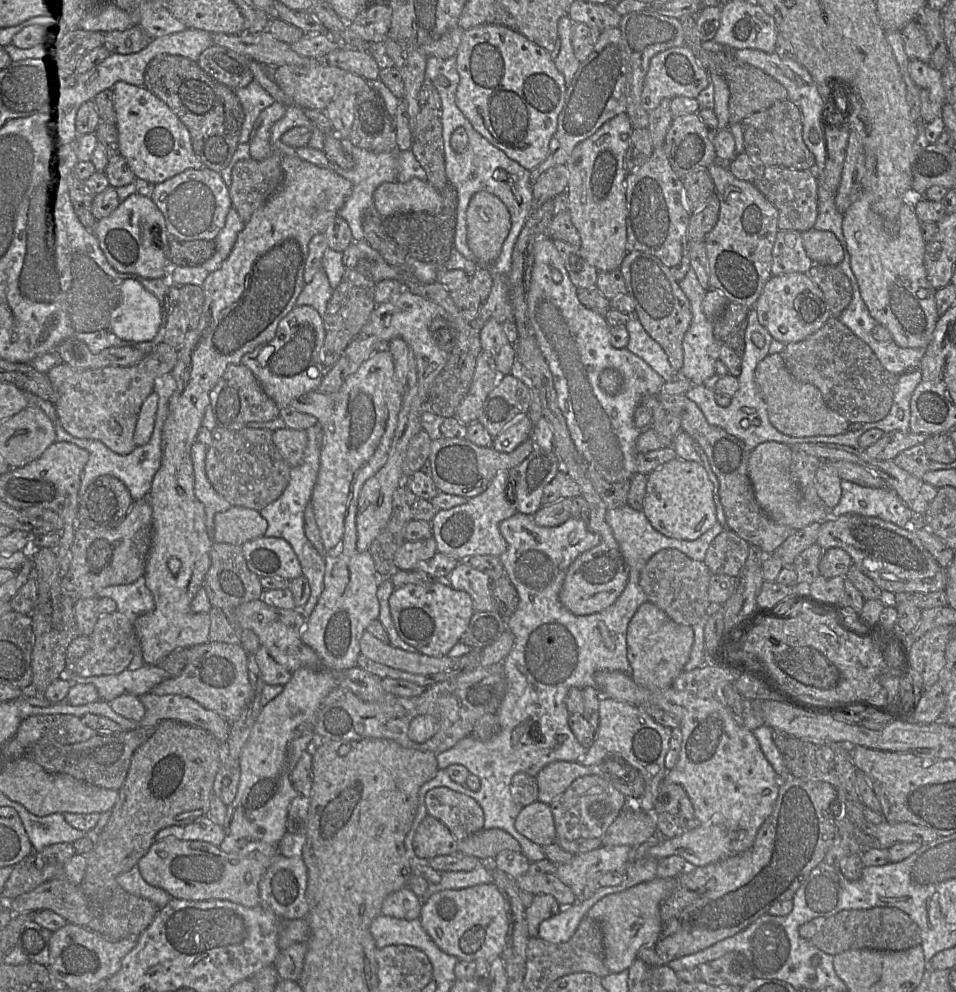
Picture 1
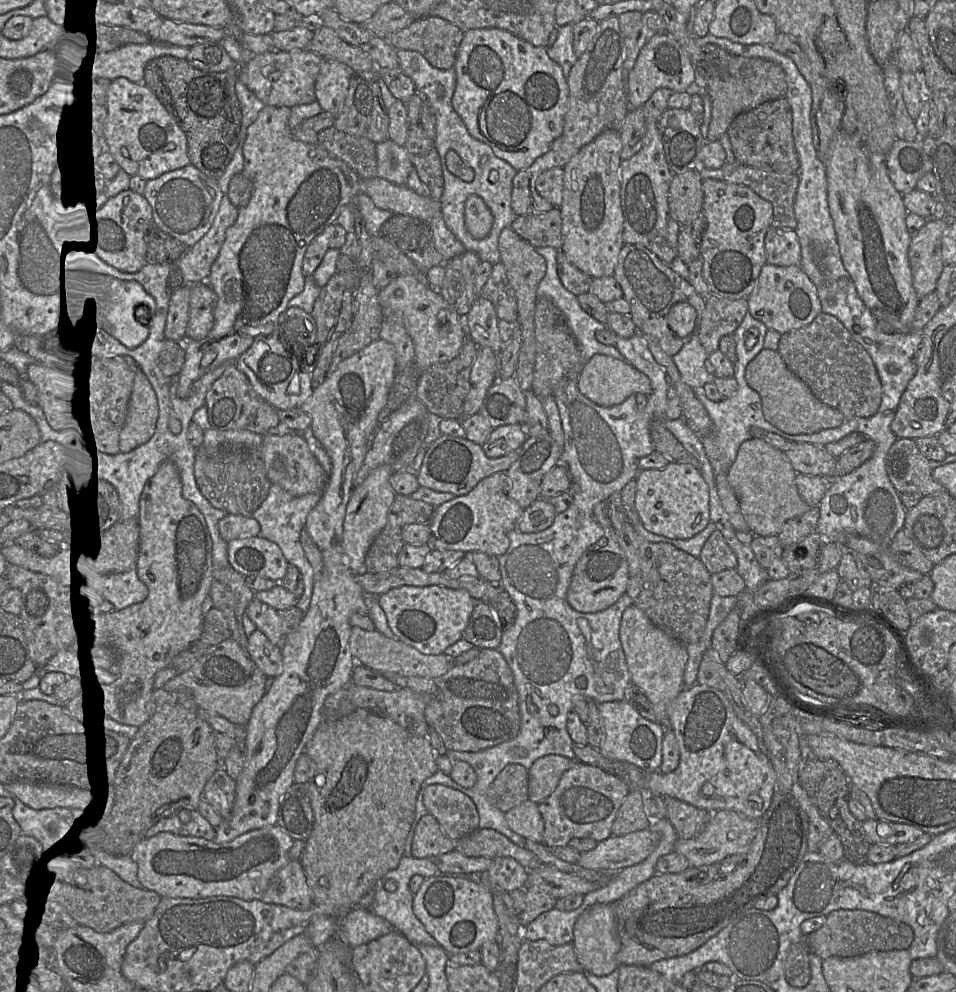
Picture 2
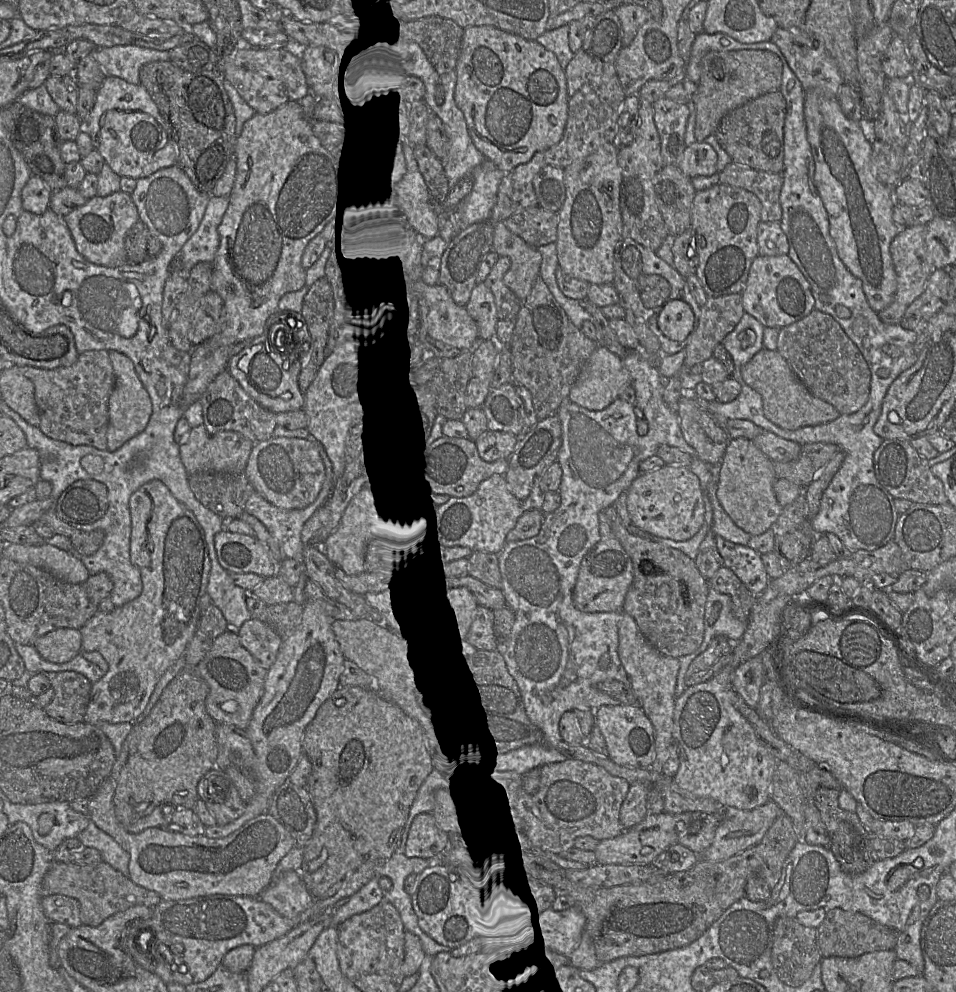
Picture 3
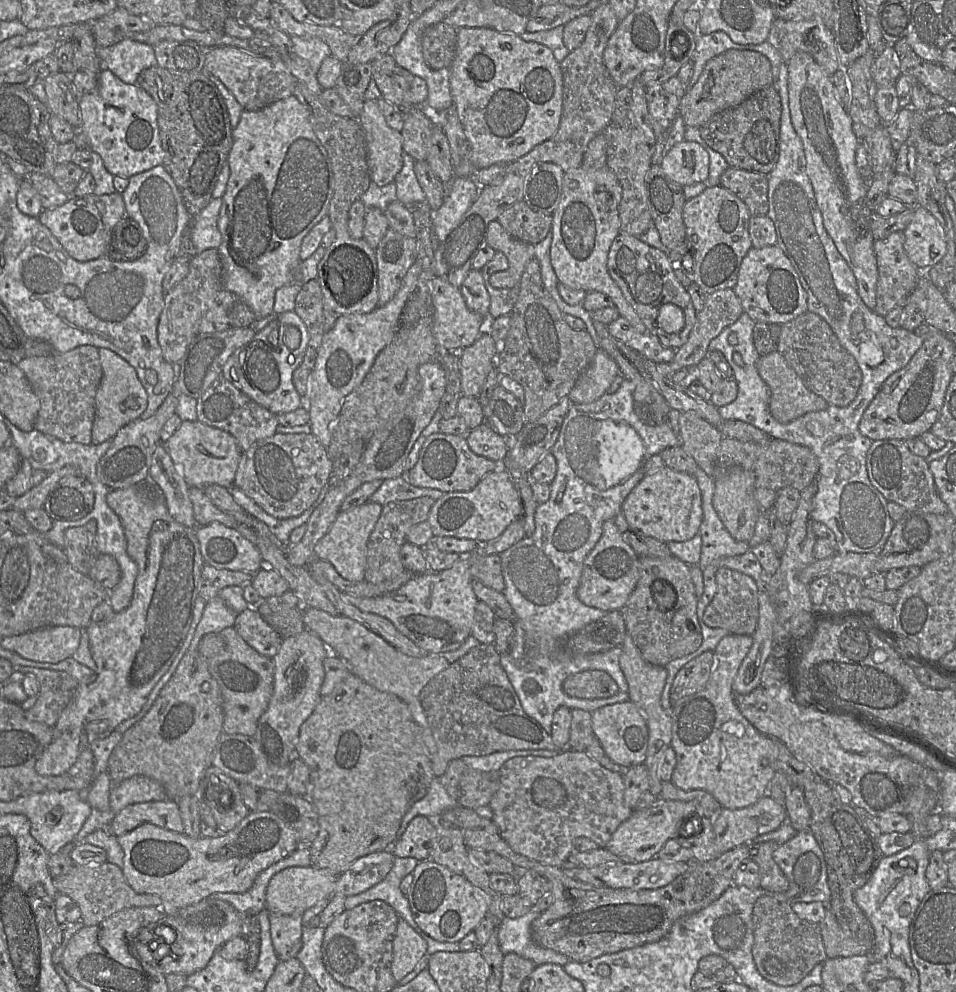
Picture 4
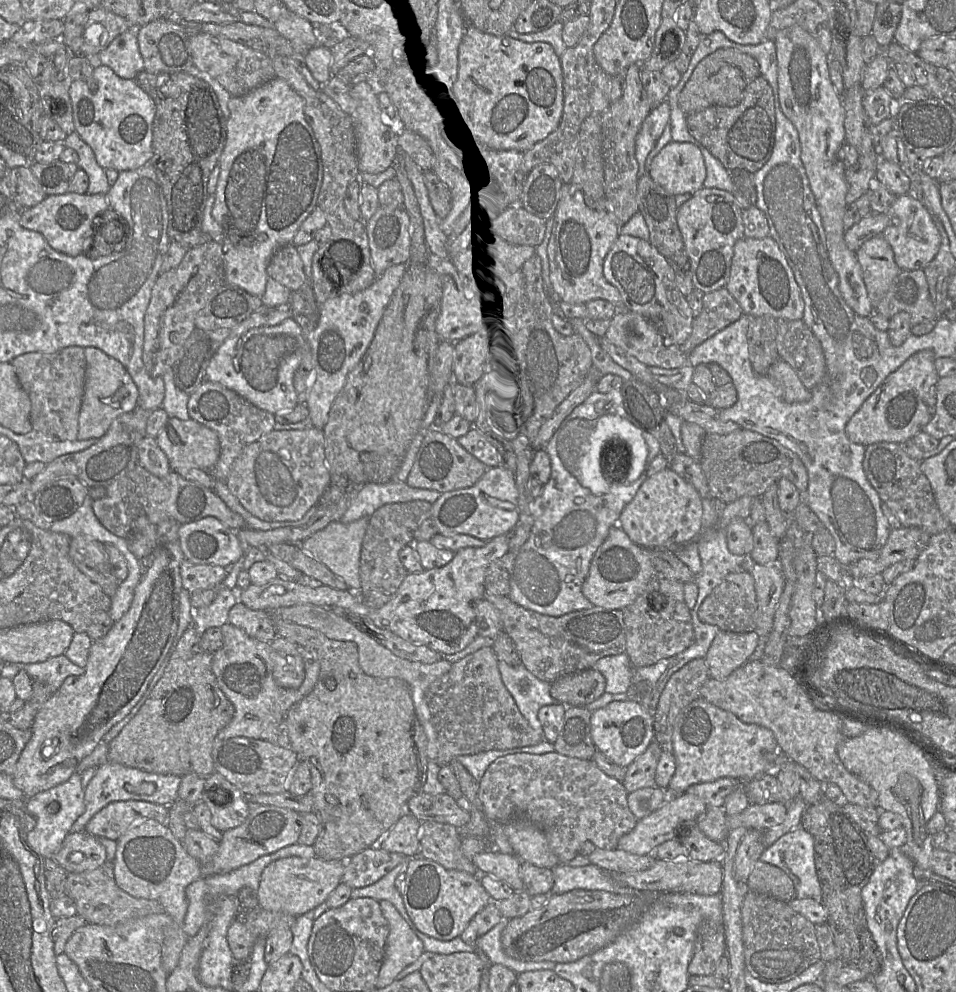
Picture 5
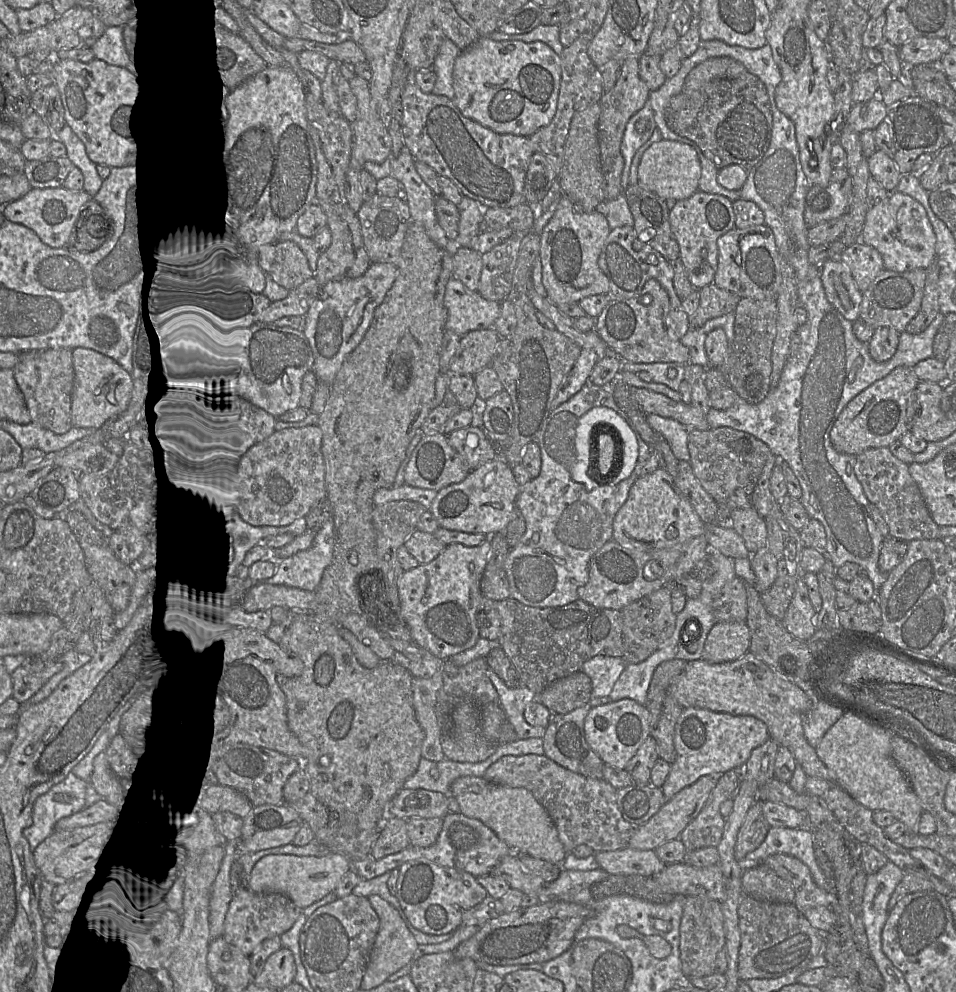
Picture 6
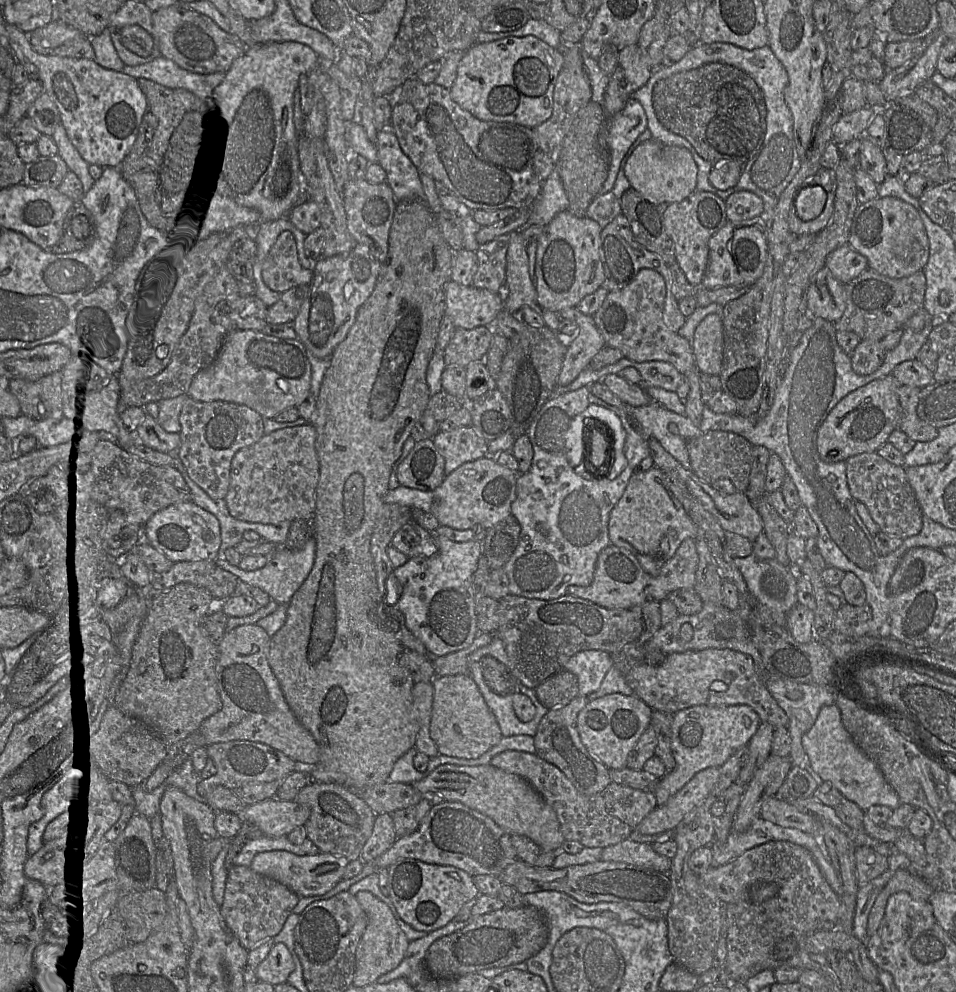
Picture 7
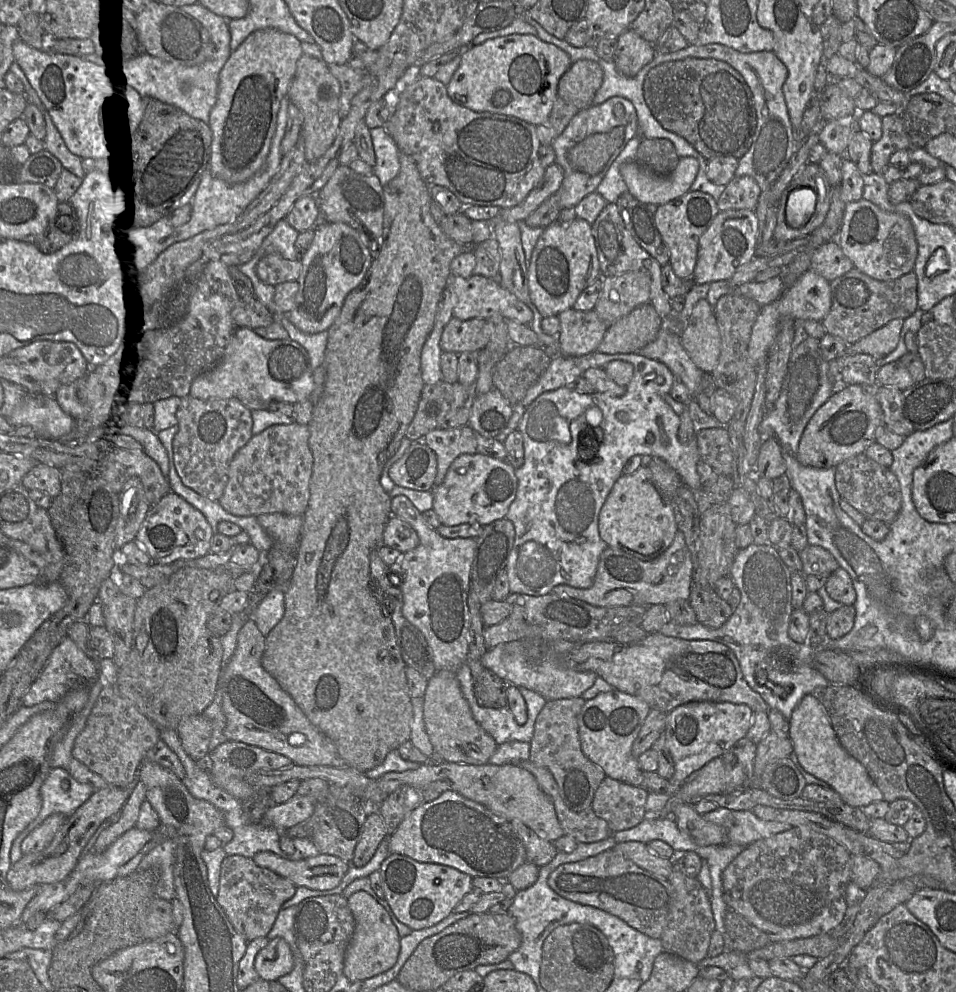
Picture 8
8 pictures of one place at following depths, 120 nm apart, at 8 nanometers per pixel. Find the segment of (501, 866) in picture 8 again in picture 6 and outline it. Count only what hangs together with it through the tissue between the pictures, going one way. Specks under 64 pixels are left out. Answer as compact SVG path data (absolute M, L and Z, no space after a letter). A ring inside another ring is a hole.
M460 811L449 812L443 817L443 824L437 841L429 847L409 845L403 850L380 859L372 855L351 859L350 870L363 880L369 880L388 871L399 868L402 864L425 858L435 864L452 867L477 877L491 875L491 871L500 860L512 853L512 849L496 833L478 819L470 818Z

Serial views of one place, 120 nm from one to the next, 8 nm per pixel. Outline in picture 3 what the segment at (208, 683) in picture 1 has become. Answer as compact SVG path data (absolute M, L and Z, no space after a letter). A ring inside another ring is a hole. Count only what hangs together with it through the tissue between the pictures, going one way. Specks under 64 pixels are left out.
M227 630L218 636L204 659L192 669L209 687L205 706L211 718L217 724L233 725L246 730L253 711L263 695L268 670L241 645L238 634Z

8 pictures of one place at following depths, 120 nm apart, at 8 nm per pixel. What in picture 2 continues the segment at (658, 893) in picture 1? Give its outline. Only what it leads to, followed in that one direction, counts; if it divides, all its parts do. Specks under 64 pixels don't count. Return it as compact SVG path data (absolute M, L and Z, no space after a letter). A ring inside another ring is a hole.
M598 903L587 908L576 920L572 940L582 971L598 976L605 976L618 968L616 955L621 942L618 935L617 921L611 903Z

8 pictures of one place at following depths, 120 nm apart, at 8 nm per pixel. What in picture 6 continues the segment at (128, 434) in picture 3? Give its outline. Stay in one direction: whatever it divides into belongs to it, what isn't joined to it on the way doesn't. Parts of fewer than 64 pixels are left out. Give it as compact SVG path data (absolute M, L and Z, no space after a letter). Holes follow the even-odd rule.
M75 348L72 351L75 378L71 402L71 423L74 427L96 430L107 420L126 410L133 383L129 373L112 358L87 348Z

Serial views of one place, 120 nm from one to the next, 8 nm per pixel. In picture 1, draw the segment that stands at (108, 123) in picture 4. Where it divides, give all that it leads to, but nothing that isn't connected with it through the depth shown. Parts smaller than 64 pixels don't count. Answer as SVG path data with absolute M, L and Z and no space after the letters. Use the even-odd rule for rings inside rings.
M118 81L112 88L118 131L118 151L136 178L153 184L163 182L187 169L201 169L190 132L176 114L144 85L135 86Z

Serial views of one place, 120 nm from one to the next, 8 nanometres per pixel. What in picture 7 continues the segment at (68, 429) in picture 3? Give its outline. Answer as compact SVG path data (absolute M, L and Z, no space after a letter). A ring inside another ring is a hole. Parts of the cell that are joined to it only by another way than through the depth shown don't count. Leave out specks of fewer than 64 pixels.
M56 371L37 381L10 379L9 388L19 401L21 414L35 420L59 419L64 416L61 382L61 371Z

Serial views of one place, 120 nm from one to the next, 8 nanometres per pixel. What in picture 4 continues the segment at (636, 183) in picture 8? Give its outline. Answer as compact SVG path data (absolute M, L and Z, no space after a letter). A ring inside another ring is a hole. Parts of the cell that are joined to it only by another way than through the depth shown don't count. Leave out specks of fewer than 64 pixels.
M686 140L675 144L660 162L664 173L683 187L706 182L709 164L707 151L697 142Z

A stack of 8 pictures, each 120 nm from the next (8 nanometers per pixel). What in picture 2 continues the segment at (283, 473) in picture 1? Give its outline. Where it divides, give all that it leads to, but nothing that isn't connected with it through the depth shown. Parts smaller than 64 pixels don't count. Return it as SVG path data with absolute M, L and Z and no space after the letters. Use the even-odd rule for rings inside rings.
M245 446L197 449L194 475L203 496L213 507L224 510L228 514L252 517L267 498L272 486L267 477L260 449Z

